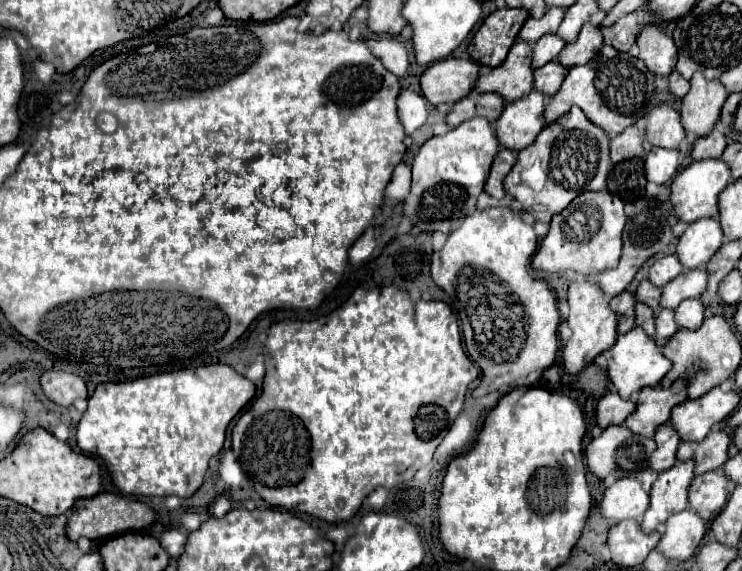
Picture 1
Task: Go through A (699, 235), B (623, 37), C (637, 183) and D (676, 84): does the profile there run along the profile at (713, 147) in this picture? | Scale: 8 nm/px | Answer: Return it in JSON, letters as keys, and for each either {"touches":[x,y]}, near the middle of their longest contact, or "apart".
{"A":"apart","B":"apart","C":"apart","D":"apart"}

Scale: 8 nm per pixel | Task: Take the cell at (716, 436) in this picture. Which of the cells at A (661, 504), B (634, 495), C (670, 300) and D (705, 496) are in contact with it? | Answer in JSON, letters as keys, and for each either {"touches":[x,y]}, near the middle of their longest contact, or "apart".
{"A":{"touches":[694,463]},"B":"apart","C":"apart","D":{"touches":[708,471]}}

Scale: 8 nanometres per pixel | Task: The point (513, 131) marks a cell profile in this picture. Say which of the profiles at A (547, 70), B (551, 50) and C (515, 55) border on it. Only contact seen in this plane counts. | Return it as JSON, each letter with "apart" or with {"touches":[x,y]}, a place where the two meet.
{"A":{"touches":[541,92]},"B":"apart","C":{"touches":[520,97]}}

